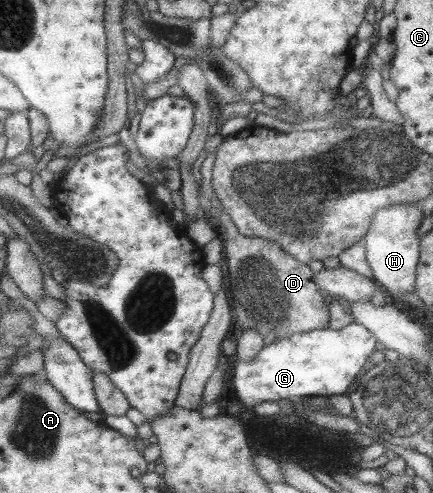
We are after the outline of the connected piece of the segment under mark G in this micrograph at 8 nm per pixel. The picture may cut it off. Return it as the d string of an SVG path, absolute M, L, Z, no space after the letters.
M355 322L339 330L327 327L275 339L250 360L237 358L231 393L248 408L277 399L346 394L368 356L375 351L376 342L375 336L366 327Z

